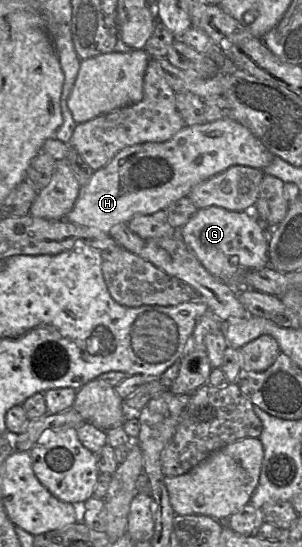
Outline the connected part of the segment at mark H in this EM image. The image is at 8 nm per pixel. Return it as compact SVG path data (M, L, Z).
M232 118L201 125L184 126L170 140L146 142L121 150L103 168L94 171L90 181L80 187L72 210L64 218L69 222L95 227L105 233L118 223L128 223L137 215L150 215L166 209L171 203L187 197L193 187L235 165L264 169L274 155L246 127Z

